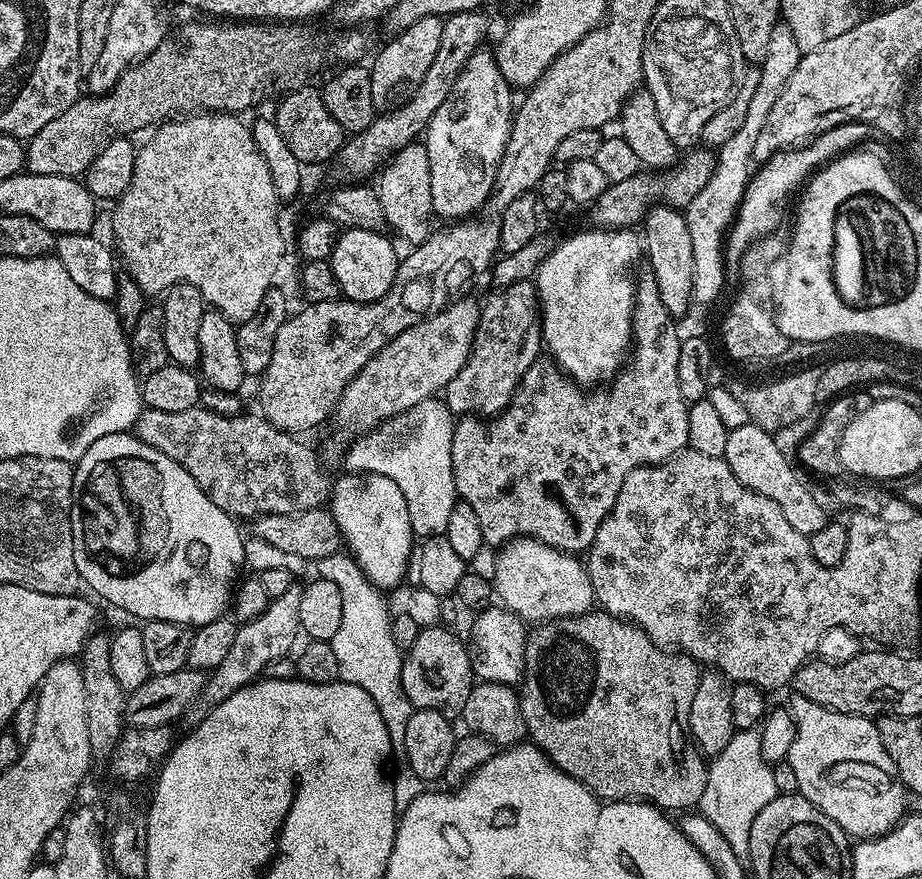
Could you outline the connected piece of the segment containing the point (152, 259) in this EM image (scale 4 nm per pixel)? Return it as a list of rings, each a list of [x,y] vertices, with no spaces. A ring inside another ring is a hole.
[[[209,112],[207,114],[188,114],[183,118],[173,118],[157,127],[151,133],[152,141],[136,153],[136,165],[130,186],[115,201],[112,212],[112,236],[116,239],[119,259],[124,259],[127,271],[132,280],[149,297],[156,298],[168,291],[174,284],[192,284],[199,290],[205,305],[211,306],[233,322],[243,322],[254,318],[254,310],[262,306],[262,298],[266,290],[274,287],[272,280],[280,268],[280,259],[284,256],[284,232],[280,229],[280,216],[276,213],[278,201],[274,194],[274,182],[270,178],[270,166],[266,166],[266,158],[258,154],[258,146],[254,146],[251,127],[243,124],[239,115],[231,112]]]

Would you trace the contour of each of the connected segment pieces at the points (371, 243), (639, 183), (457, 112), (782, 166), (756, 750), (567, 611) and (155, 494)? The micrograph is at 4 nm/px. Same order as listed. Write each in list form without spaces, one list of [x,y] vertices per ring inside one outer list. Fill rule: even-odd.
[[[346,228],[337,235],[330,263],[343,299],[369,304],[381,300],[390,290],[396,277],[398,255],[395,246],[384,235],[383,231],[371,232],[361,228]]]
[[[699,150],[686,155],[672,167],[663,170],[641,170],[638,175],[626,178],[626,182],[614,182],[608,185],[608,189],[590,205],[592,220],[597,229],[600,230],[628,230],[633,226],[639,225],[643,221],[648,209],[657,204],[666,204],[669,208],[679,208],[681,210],[688,207],[690,202],[694,202],[694,196],[698,194],[706,182],[710,182],[710,174],[714,174],[716,169],[716,156],[711,151]]]
[[[484,46],[477,48],[466,62],[456,80],[454,99],[442,105],[422,133],[422,143],[430,158],[432,210],[444,222],[459,222],[487,205],[492,183],[496,180],[496,165],[510,138],[514,89],[500,73],[495,55],[486,49]]]
[[[848,121],[845,124],[832,127],[822,135],[813,137],[812,141],[799,148],[780,149],[766,163],[759,165],[748,179],[743,202],[740,204],[736,219],[726,237],[724,250],[726,268],[736,269],[737,257],[740,257],[744,245],[748,244],[749,240],[756,236],[756,233],[776,230],[781,225],[782,212],[786,208],[788,198],[792,193],[795,195],[819,168],[831,163],[840,155],[859,147],[860,142],[874,137],[878,138],[879,134],[877,127],[873,124]]]
[[[738,730],[730,738],[730,742],[726,742],[726,750],[722,750],[708,764],[708,781],[706,790],[702,790],[698,812],[714,822],[718,834],[722,834],[726,842],[730,842],[730,850],[744,858],[748,855],[750,828],[754,826],[754,818],[758,818],[762,806],[767,806],[776,795],[774,768],[763,757],[760,732]]]
[[[517,536],[499,549],[496,569],[490,572],[499,603],[532,626],[561,620],[567,616],[583,616],[593,607],[592,583],[588,569],[571,552],[535,540],[533,536]]]
[[[131,431],[106,434],[106,438],[98,438],[98,442],[91,444],[86,454],[82,454],[82,458],[75,461],[72,473],[70,522],[74,534],[74,566],[78,566],[81,581],[87,587],[89,584],[102,599],[109,600],[114,607],[137,616],[140,622],[165,620],[185,626],[199,626],[219,620],[229,611],[234,585],[238,580],[236,571],[245,567],[246,540],[244,536],[240,537],[240,532],[236,529],[237,521],[218,506],[214,506],[214,502],[210,502],[210,498],[201,490],[198,482],[194,482],[194,478],[190,478],[190,474],[186,474],[186,470],[182,470],[182,466],[178,466],[174,458],[166,458],[166,454],[154,450],[154,446],[146,446],[146,442],[142,442]]]

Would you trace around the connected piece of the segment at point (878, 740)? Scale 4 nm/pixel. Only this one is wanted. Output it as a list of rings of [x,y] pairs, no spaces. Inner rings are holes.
[[[793,695],[790,713],[796,724],[793,745],[786,762],[794,770],[799,795],[805,796],[822,814],[838,822],[841,830],[852,838],[875,838],[892,831],[903,819],[906,789],[897,774],[890,754],[886,753],[880,729],[869,717],[851,716],[824,708],[810,698]]]

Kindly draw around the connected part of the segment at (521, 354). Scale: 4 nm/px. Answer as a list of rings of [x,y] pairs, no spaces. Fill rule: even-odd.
[[[519,280],[509,288],[493,291],[488,305],[480,309],[480,321],[474,334],[472,353],[464,368],[442,393],[442,399],[453,417],[473,415],[477,418],[499,416],[516,393],[521,378],[542,352],[538,331],[538,297],[532,280]]]

